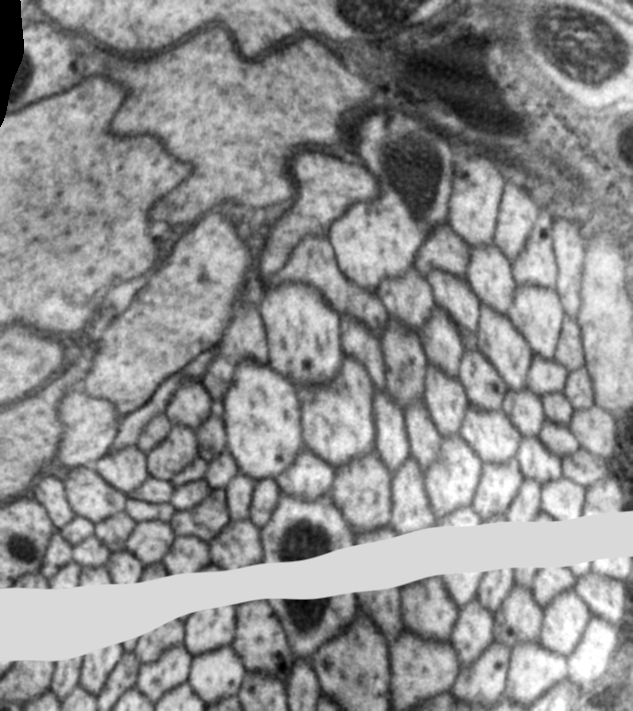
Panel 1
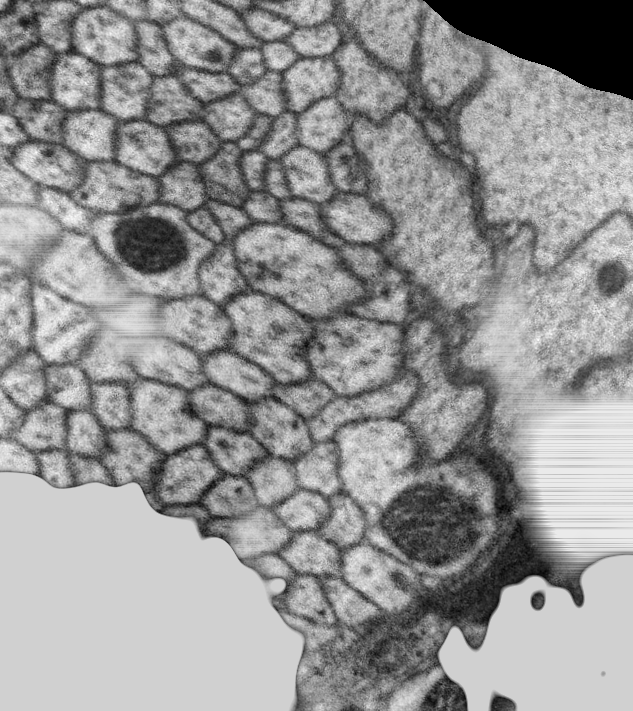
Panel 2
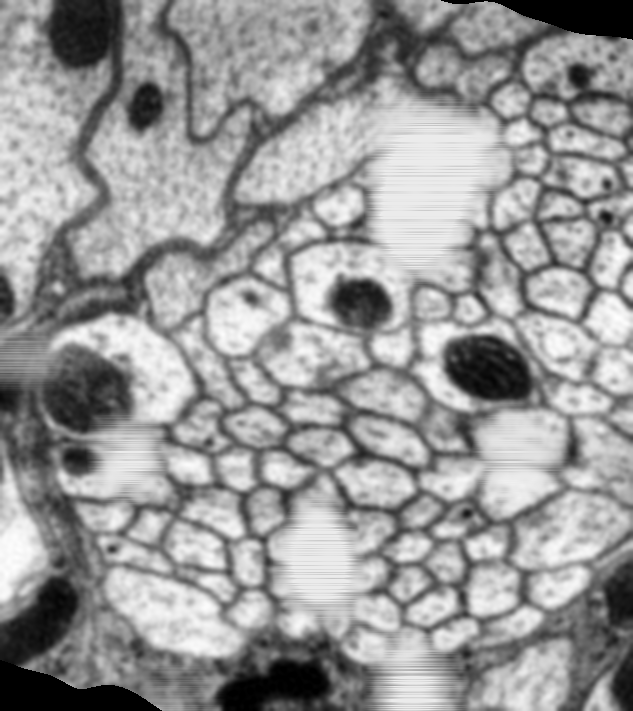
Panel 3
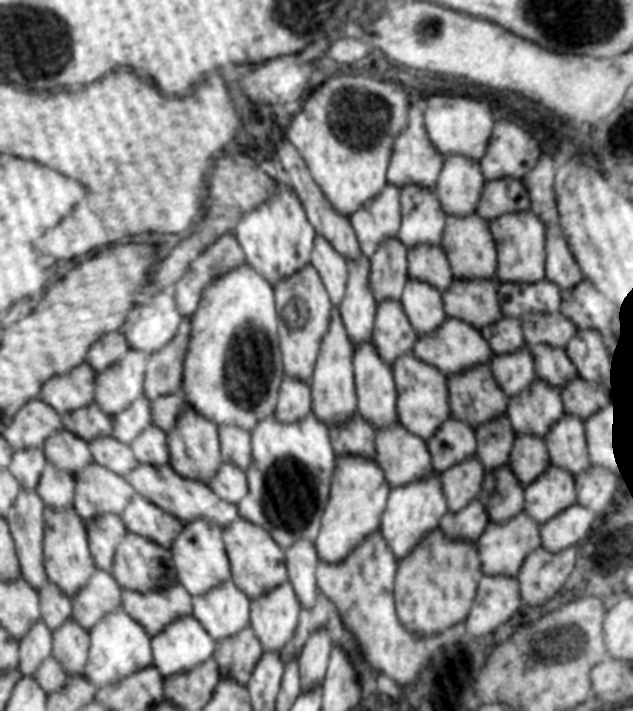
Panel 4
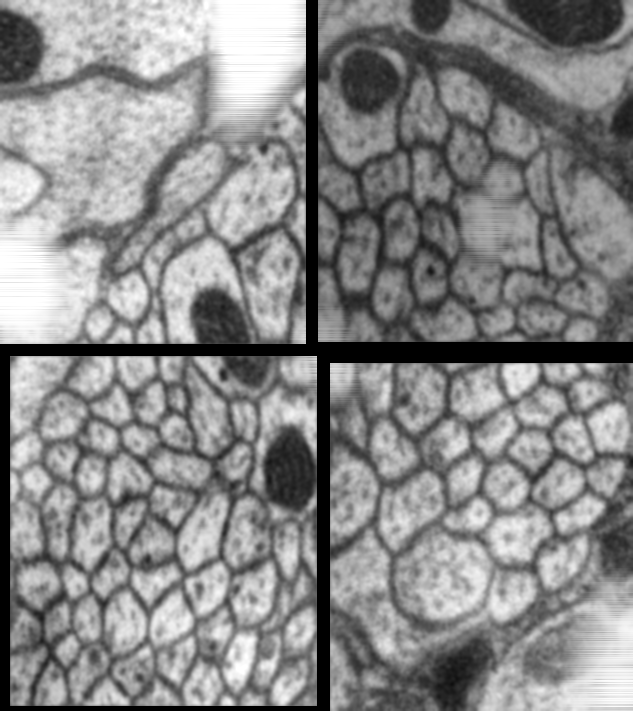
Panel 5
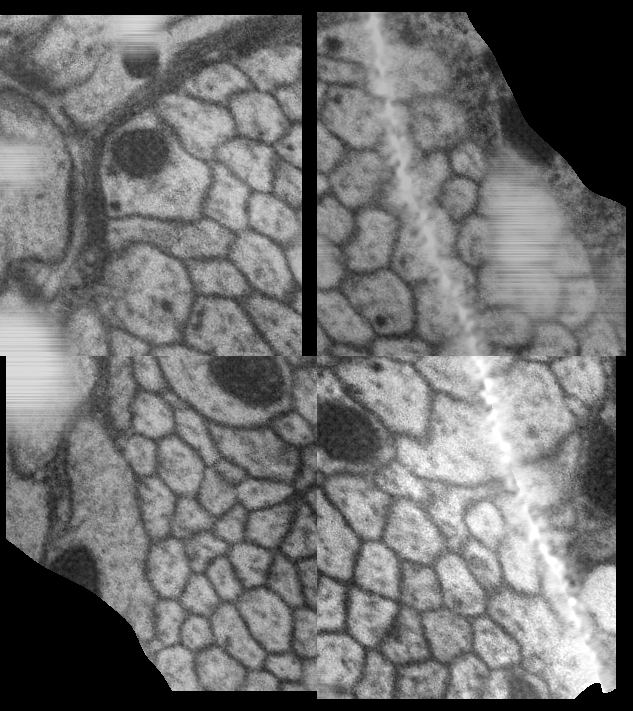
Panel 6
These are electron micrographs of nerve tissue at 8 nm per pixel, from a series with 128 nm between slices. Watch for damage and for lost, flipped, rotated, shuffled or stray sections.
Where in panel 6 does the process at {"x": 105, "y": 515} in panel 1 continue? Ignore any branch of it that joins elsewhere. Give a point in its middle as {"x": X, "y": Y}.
{"x": 168, "y": 569}

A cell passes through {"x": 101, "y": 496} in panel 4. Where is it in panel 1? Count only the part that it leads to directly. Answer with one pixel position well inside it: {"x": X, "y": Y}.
{"x": 149, "y": 540}

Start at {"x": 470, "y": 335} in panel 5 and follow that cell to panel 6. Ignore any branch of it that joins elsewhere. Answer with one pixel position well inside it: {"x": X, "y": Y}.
{"x": 368, "y": 249}

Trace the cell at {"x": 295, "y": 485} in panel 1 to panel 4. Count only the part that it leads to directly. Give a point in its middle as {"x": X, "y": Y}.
{"x": 293, "y": 400}

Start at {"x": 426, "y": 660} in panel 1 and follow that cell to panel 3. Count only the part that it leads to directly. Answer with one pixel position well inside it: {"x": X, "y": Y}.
{"x": 508, "y": 490}

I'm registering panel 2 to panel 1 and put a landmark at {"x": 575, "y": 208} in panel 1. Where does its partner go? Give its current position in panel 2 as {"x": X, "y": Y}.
{"x": 320, "y": 653}

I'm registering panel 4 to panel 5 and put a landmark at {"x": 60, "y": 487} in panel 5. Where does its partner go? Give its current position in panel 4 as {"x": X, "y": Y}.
{"x": 20, "y": 484}

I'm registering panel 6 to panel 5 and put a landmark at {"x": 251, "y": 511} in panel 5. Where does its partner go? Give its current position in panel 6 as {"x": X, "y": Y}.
{"x": 356, "y": 496}

